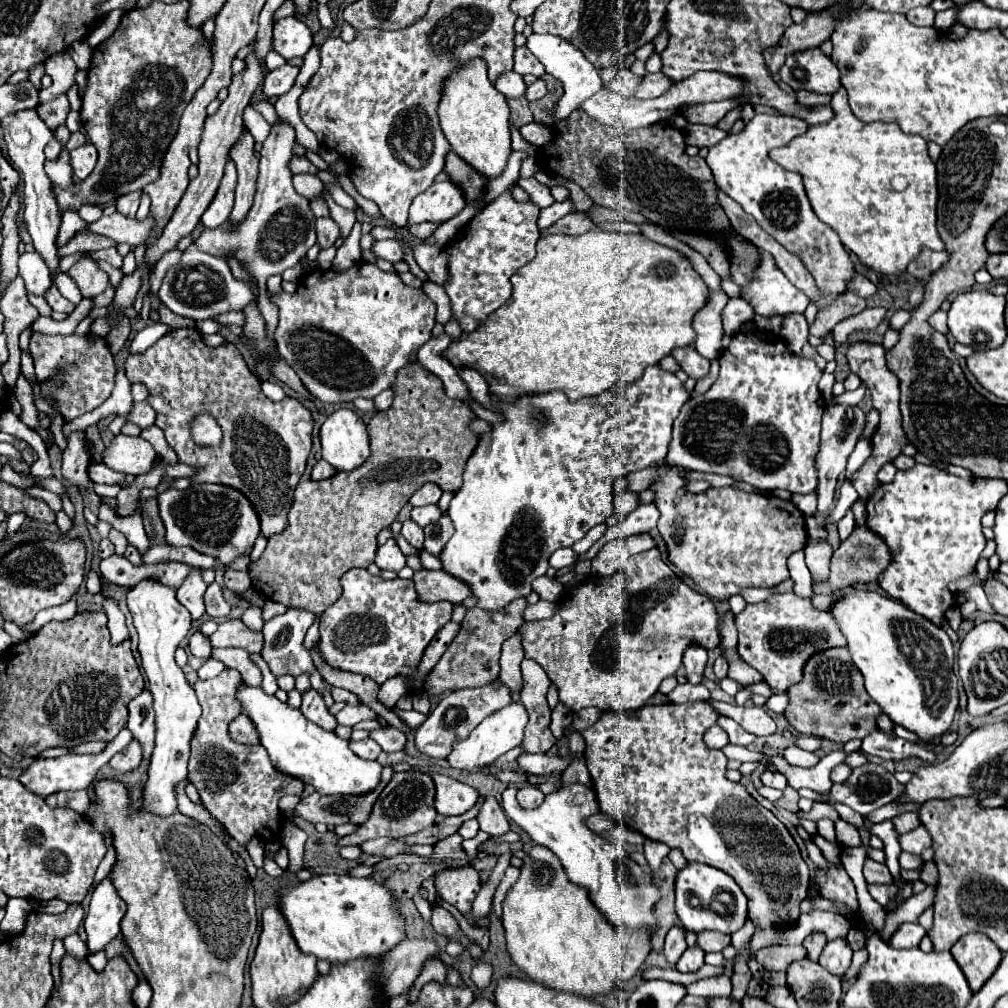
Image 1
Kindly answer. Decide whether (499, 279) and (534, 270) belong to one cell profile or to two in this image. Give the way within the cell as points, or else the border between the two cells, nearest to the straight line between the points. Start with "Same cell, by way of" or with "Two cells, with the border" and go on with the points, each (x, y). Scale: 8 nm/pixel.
Two cells, with the border (499, 307), (504, 306), (505, 303), (510, 301), (512, 297), (510, 278), (517, 274), (521, 267), (524, 267), (535, 258), (537, 243)

